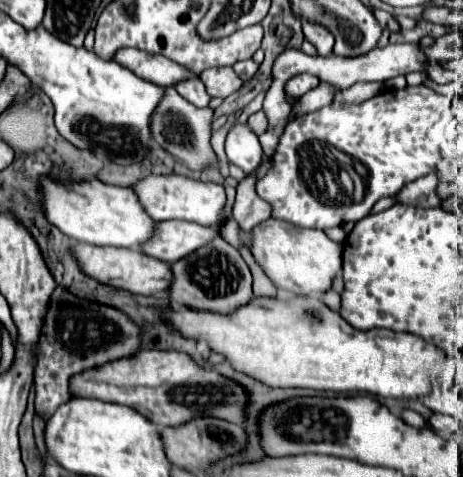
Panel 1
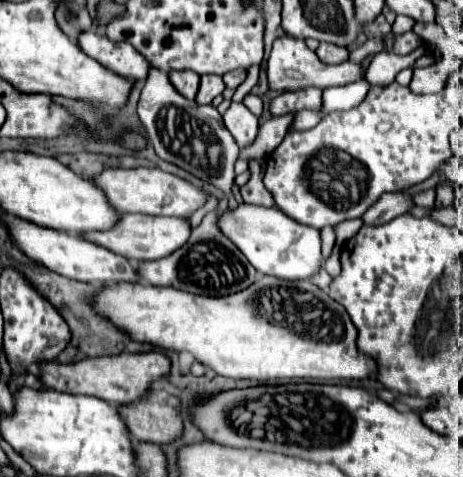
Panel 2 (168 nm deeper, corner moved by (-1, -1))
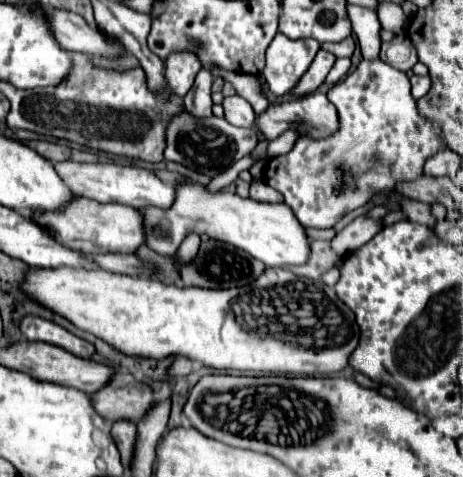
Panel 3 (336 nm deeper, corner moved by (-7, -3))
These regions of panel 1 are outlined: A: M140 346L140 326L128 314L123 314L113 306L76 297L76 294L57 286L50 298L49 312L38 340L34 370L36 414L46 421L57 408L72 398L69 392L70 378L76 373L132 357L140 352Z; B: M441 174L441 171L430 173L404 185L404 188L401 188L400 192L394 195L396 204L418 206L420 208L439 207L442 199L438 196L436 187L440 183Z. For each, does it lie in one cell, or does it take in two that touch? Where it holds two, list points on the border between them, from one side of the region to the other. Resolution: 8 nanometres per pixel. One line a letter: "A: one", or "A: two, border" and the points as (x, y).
A: one
B: one

